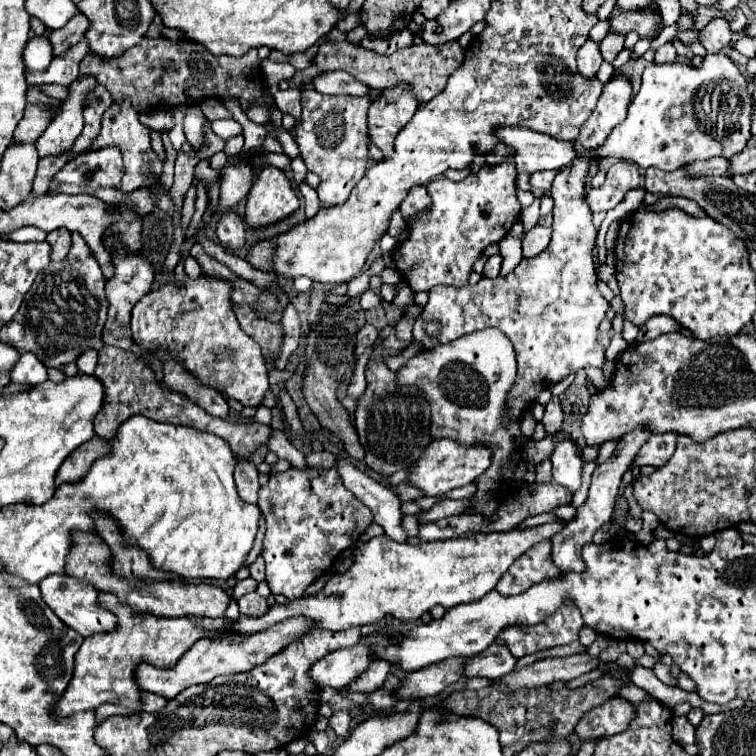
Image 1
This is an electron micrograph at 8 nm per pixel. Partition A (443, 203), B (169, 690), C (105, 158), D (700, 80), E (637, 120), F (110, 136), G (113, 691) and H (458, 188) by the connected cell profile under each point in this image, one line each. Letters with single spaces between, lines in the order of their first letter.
A H
B
C
D E
F
G

